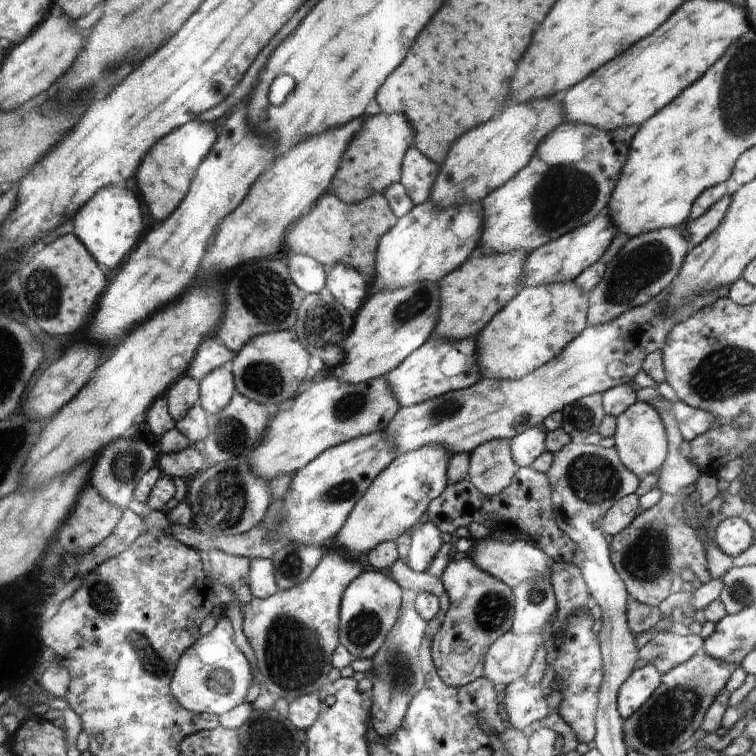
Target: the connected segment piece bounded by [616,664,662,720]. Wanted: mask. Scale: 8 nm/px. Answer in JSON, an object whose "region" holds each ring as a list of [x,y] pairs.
{"region":[[[652,664],[632,671],[618,691],[617,709],[623,720],[630,718],[660,686],[662,675]]]}

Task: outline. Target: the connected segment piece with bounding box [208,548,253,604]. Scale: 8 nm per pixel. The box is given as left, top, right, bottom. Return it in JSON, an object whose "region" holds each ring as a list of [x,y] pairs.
{"region":[[[210,550],[210,562],[214,566],[216,576],[220,578],[222,584],[232,588],[240,596],[240,604],[248,604],[253,599],[250,590],[248,590],[248,562],[249,558],[242,556],[232,556],[224,554],[220,550]]]}

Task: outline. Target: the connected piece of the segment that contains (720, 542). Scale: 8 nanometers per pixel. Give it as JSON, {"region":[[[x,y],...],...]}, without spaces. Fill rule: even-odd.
{"region":[[[740,517],[725,518],[714,529],[713,540],[724,554],[735,557],[755,543],[755,532]]]}

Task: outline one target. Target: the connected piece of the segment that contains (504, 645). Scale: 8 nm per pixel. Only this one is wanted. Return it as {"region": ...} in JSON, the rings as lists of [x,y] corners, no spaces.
{"region":[[[514,634],[500,636],[488,652],[488,668],[484,668],[483,676],[497,689],[507,687],[511,682],[523,678],[542,642],[542,634]]]}

